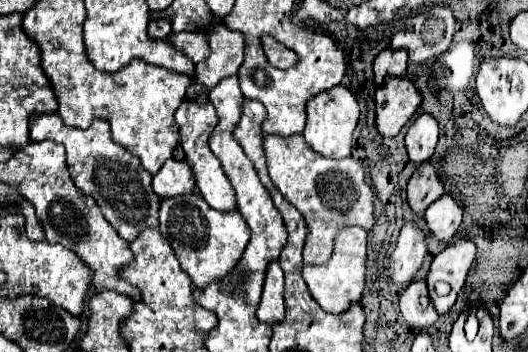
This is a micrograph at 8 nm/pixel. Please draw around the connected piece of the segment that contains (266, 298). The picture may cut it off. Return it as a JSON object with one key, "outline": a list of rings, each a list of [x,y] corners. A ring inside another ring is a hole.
{"outline":[[[270,263],[268,273],[266,273],[262,301],[260,301],[256,315],[262,323],[274,325],[274,323],[282,323],[284,313],[286,313],[286,307],[284,307],[284,273],[282,273],[278,263]]]}

